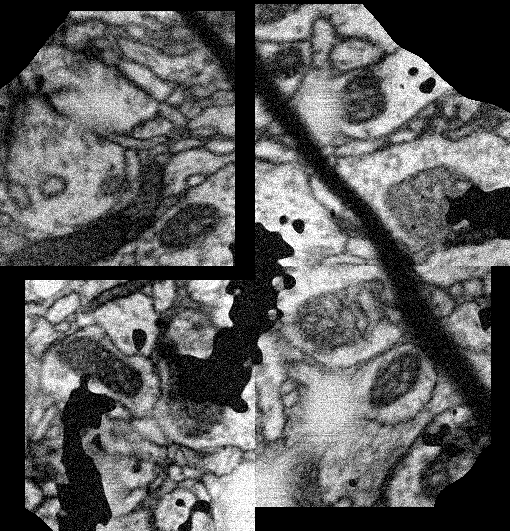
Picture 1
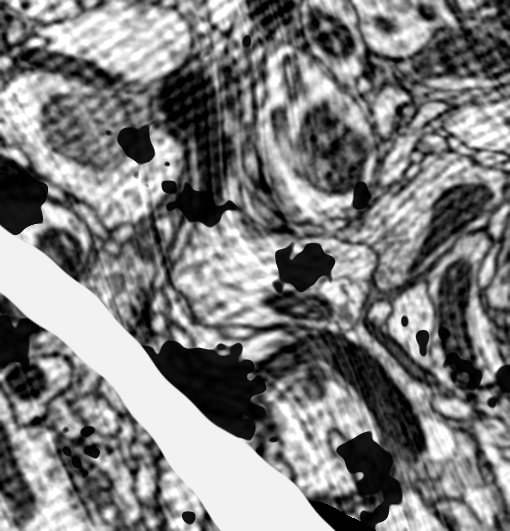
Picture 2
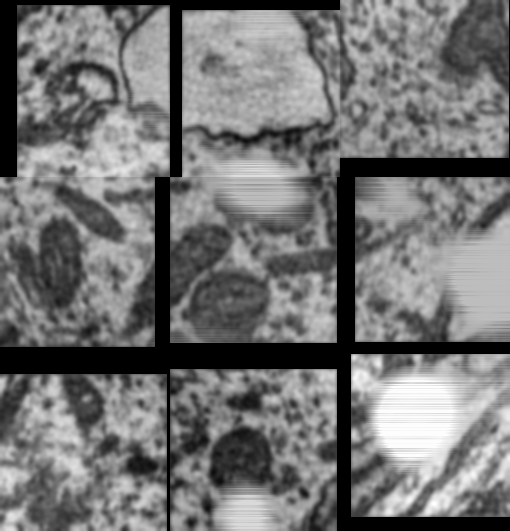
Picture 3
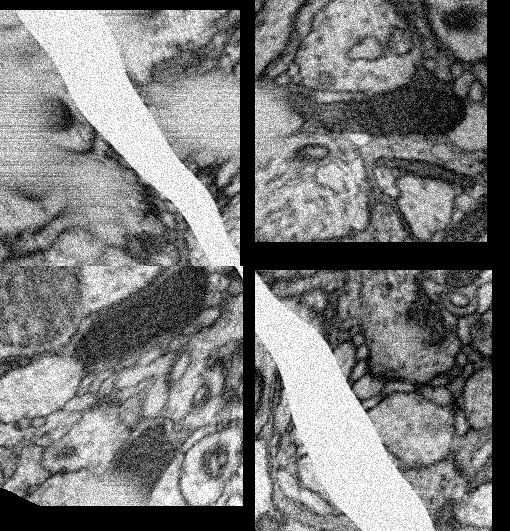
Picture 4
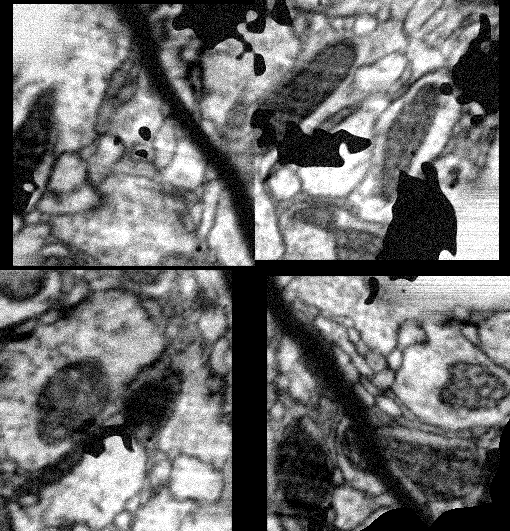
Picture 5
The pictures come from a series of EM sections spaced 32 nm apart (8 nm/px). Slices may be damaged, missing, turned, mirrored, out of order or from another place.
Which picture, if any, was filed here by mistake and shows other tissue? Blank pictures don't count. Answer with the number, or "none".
3

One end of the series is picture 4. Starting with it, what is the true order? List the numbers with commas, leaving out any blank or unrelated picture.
4, 2, 1, 5

